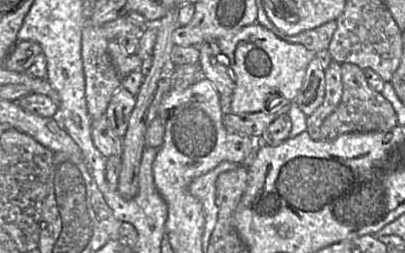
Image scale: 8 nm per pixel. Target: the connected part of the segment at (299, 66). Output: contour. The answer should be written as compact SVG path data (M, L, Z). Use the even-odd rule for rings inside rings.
M257 22L243 27L238 33L236 33L235 35L233 35L231 37L219 39L216 43L219 46L219 48L221 49L221 52L223 53L223 55L226 56L224 58L226 58L227 63L229 63L229 66L231 67L228 69L228 73L235 83L234 90L231 95L231 100L232 100L231 101L231 112L234 114L253 113L253 112L260 112L260 111L263 111L265 113L272 113L272 112L277 111L277 110L273 110L273 107L270 106L272 98L270 98L269 96L271 96L272 94L280 94L286 100L294 101L297 96L298 91L302 87L307 66L308 66L311 58L315 55L315 53L309 51L306 47L304 47L301 44L289 43L289 42L279 39L273 32L271 32L267 28L261 26Z

